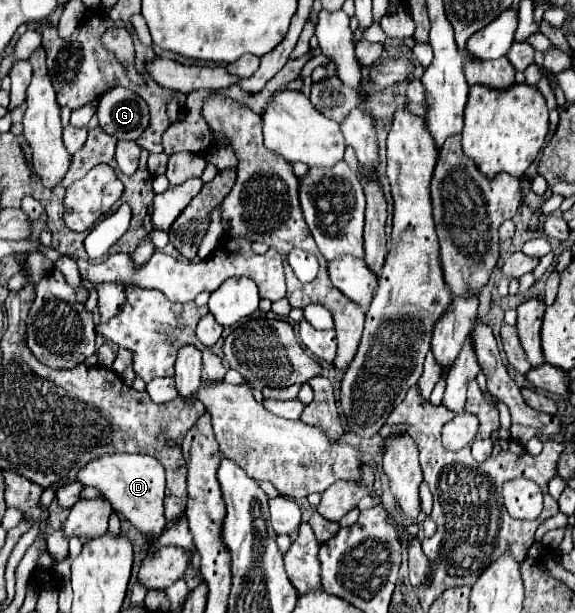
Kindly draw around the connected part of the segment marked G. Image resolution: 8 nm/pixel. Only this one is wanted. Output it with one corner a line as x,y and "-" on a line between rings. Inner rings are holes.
115,87
103,93
97,117
99,127
115,139
137,139
149,125
149,107
133,91

